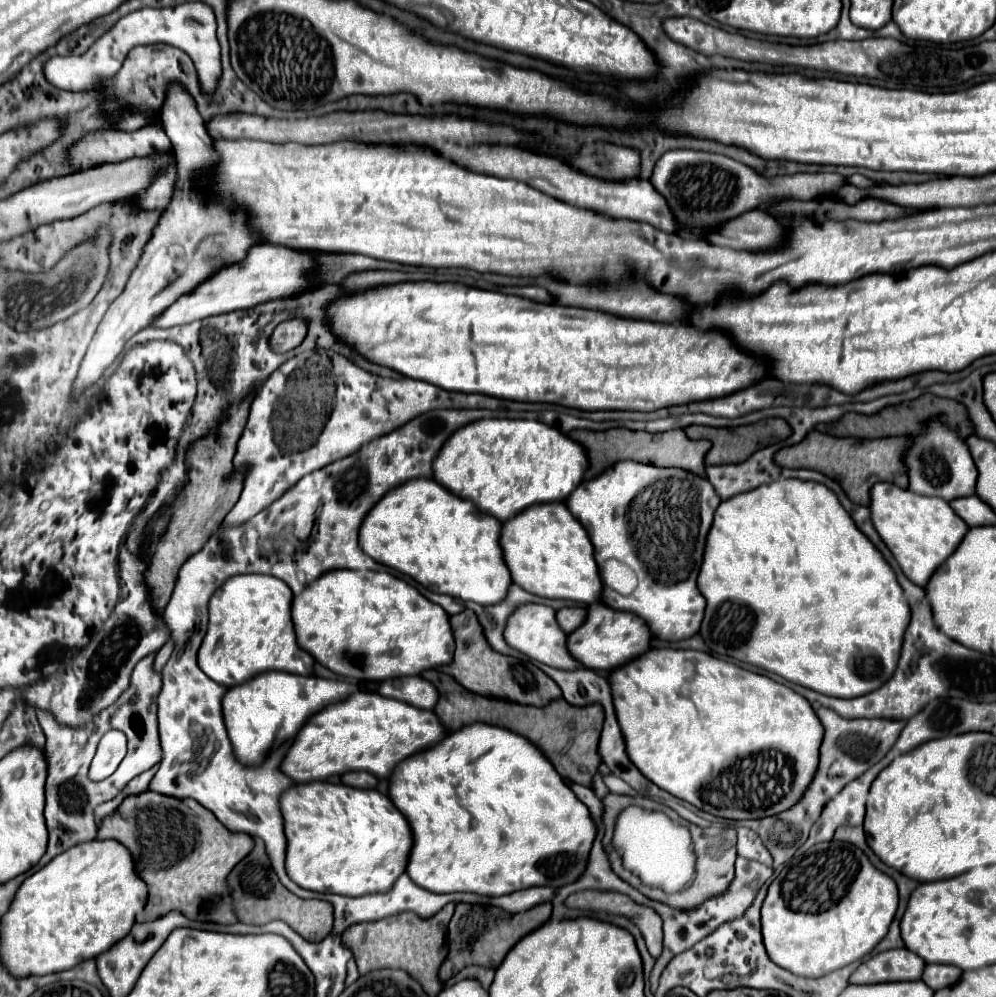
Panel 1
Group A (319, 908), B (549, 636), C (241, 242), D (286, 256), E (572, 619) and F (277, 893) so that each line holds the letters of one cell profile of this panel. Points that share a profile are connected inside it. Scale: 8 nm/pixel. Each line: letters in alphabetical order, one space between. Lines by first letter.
A F
B
C
D
E

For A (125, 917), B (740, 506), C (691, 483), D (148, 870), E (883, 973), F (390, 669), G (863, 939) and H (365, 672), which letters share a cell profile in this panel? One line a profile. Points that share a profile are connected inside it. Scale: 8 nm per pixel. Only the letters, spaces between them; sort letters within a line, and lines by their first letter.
A
B
C
D
E
F H
G

